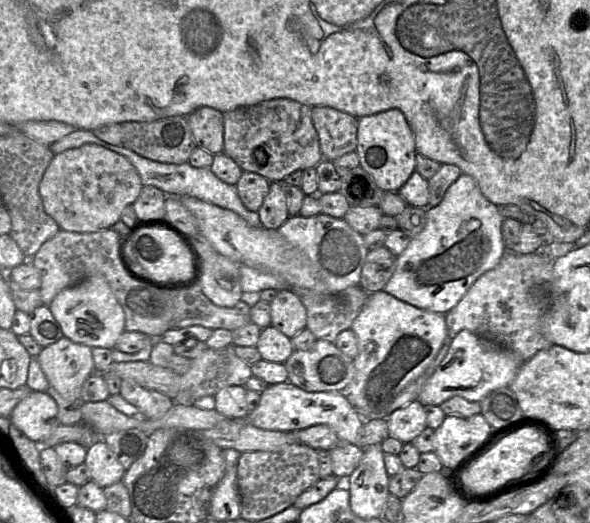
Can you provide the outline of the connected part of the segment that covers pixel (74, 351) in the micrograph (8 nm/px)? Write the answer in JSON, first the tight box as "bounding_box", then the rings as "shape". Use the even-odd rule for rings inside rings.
{"bounding_box":[36,336,95,401],"shape":[[[63,336],[36,357],[51,388],[68,401],[79,401],[81,387],[95,372],[92,348]]]}

